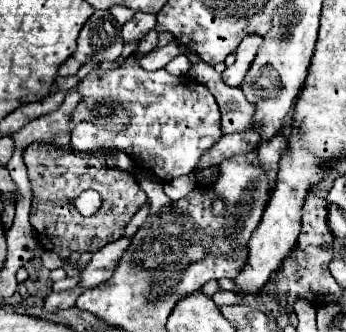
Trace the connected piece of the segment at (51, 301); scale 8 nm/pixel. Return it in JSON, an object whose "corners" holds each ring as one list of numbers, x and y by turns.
{"corners":[[74,287,74,289,68,289,68,291,52,291,52,293,46,297,44,309,46,309,46,311,58,311,58,309,74,307,76,299,78,299,84,291,86,291,84,287]]}

